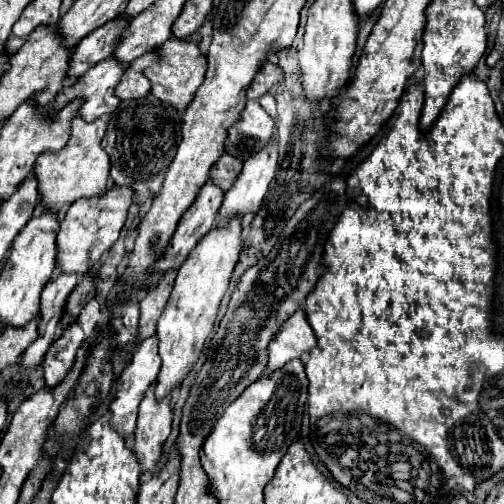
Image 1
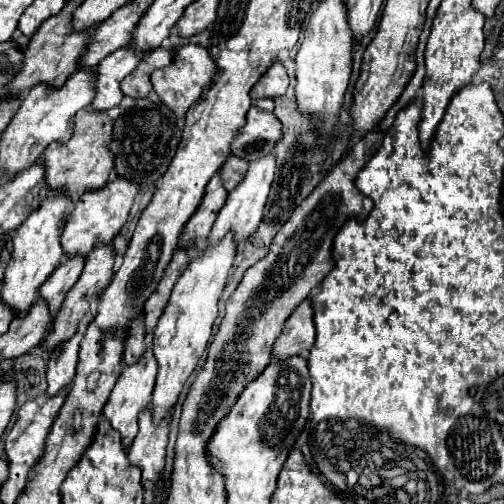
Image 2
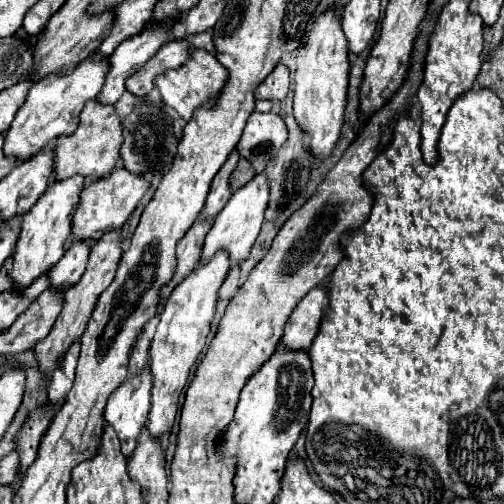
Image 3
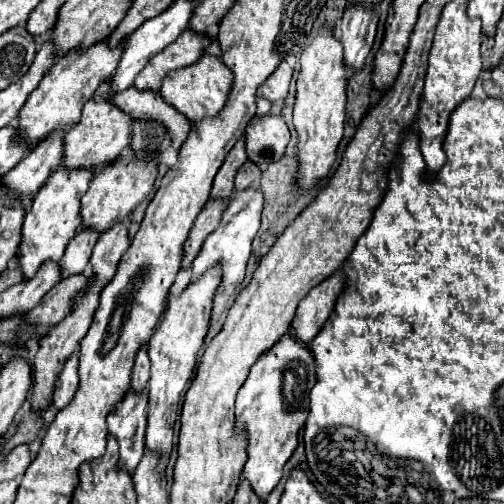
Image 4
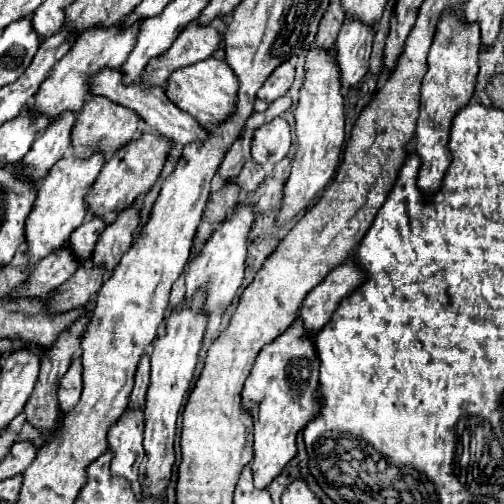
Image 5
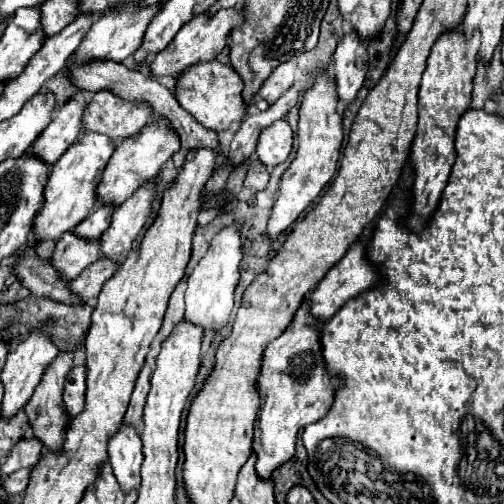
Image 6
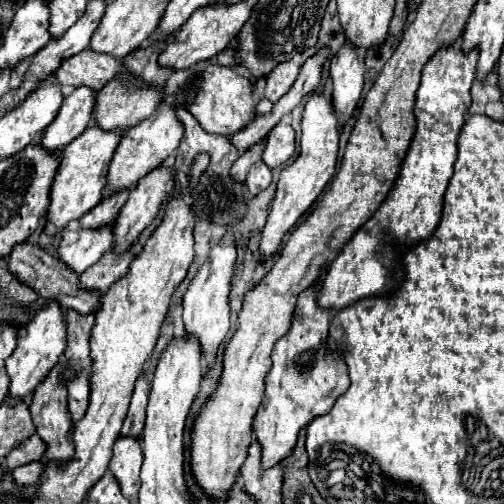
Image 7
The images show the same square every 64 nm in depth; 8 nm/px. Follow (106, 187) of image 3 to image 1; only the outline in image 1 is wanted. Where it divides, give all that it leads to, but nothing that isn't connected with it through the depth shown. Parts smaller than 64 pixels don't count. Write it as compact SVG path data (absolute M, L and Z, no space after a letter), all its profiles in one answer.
M114 184L110 190L104 192L104 196L82 198L68 208L60 224L60 232L56 236L60 270L84 274L102 258L106 250L110 250L110 246L118 240L120 230L126 222L126 214L132 204L132 196L134 196L132 188L120 188Z

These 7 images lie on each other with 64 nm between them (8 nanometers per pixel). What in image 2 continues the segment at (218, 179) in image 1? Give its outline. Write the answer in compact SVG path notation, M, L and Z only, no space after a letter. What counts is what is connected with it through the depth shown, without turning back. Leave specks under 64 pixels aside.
M230 156L224 164L222 164L222 180L228 192L232 192L232 188L236 188L240 184L240 180L244 180L244 172L248 170L248 162L240 160L238 156Z

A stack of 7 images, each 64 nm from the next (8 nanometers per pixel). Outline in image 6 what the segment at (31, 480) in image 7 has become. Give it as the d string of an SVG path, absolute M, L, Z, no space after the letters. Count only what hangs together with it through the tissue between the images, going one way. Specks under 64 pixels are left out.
M24 468L24 470L12 472L12 476L6 476L6 478L4 478L4 488L6 488L10 494L24 492L24 488L28 486L28 476L30 476L30 472L32 472L32 468Z

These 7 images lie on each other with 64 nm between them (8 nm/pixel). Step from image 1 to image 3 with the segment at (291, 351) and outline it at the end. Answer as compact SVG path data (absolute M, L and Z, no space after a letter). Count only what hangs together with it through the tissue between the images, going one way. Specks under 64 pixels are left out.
M322 284L308 292L294 308L286 324L282 344L292 350L308 350L320 328L320 320L326 308L328 308L328 286Z

